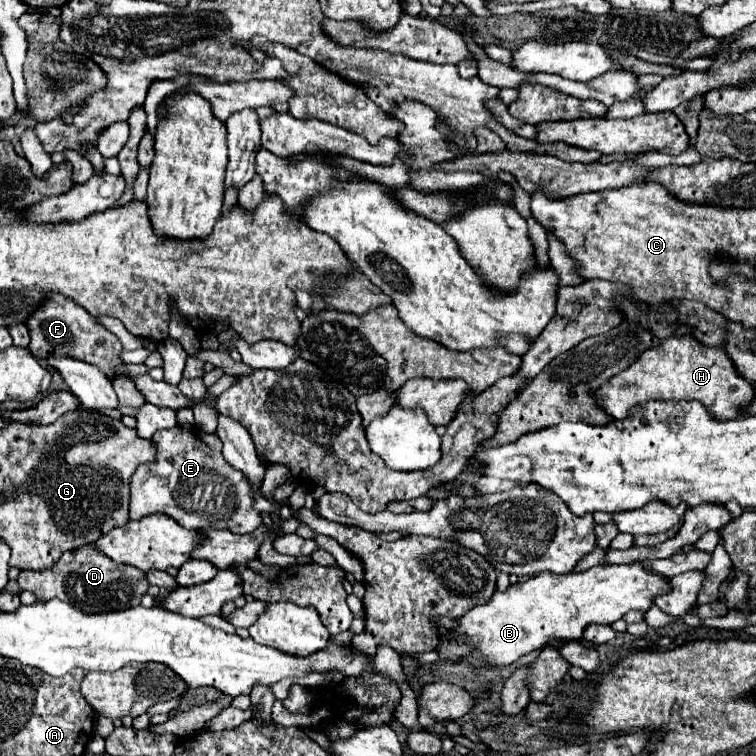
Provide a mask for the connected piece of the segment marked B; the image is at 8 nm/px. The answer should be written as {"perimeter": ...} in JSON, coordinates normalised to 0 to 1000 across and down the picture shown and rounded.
{"perimeter":[[[831,745],[831,747],[791,747],[775,755],[765,755],[765,758],[749,758],[749,761],[735,761],[735,758],[712,758],[690,771],[675,774],[667,784],[656,782],[653,790],[643,798],[643,800],[632,800],[627,806],[622,806],[614,816],[608,816],[608,829],[603,832],[603,837],[608,837],[611,843],[606,843],[603,848],[598,848],[595,853],[582,853],[582,874],[603,874],[608,869],[624,866],[630,856],[632,864],[638,864],[640,869],[640,880],[675,880],[683,872],[688,872],[696,864],[704,861],[714,861],[725,853],[728,845],[767,845],[770,835],[783,827],[783,824],[799,824],[807,827],[817,819],[823,819],[825,811],[831,808],[857,808],[865,800],[865,790],[876,787],[886,779],[886,766],[873,761],[873,758],[862,758],[852,753],[852,745]]]}

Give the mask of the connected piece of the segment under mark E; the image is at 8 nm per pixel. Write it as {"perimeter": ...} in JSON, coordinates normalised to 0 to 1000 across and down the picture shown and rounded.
{"perimeter":[[[233,562],[228,567],[209,570],[201,583],[209,589],[209,604],[204,612],[185,615],[172,639],[172,687],[183,689],[193,681],[220,679],[246,700],[304,700],[307,705],[333,705],[347,694],[344,679],[333,671],[333,652],[323,628],[304,618],[294,604],[294,586],[286,575],[275,575],[262,565],[243,567]]]}

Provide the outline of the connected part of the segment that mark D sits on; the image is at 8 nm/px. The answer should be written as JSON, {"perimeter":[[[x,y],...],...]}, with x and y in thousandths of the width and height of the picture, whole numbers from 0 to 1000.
{"perimeter":[[[111,721],[106,726],[87,729],[69,753],[61,753],[61,755],[26,755],[24,774],[26,774],[26,779],[45,784],[48,792],[53,792],[53,795],[79,792],[79,795],[103,800],[103,806],[114,806],[114,811],[116,808],[119,811],[143,811],[143,808],[180,803],[180,800],[185,800],[188,787],[193,787],[193,782],[198,776],[198,771],[193,769],[190,755],[177,753],[175,747],[151,747],[151,742],[146,742],[146,737],[140,737],[138,731],[130,731],[130,726],[124,726],[124,721]]]}

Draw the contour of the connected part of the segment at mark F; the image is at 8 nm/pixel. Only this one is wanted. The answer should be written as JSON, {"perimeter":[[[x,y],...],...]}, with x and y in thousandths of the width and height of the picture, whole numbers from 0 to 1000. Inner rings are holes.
{"perimeter":[[[66,390],[58,403],[53,409],[48,409],[48,414],[42,414],[42,419],[34,427],[40,433],[40,464],[45,467],[45,472],[63,485],[63,475],[69,470],[77,472],[98,472],[114,480],[127,483],[135,493],[140,493],[146,501],[153,499],[153,485],[164,483],[164,478],[159,475],[161,467],[161,456],[156,451],[156,446],[151,440],[146,440],[127,419],[119,419],[119,414],[114,414],[114,409],[108,409],[106,403],[101,403],[98,398],[79,393],[79,390]]]}

